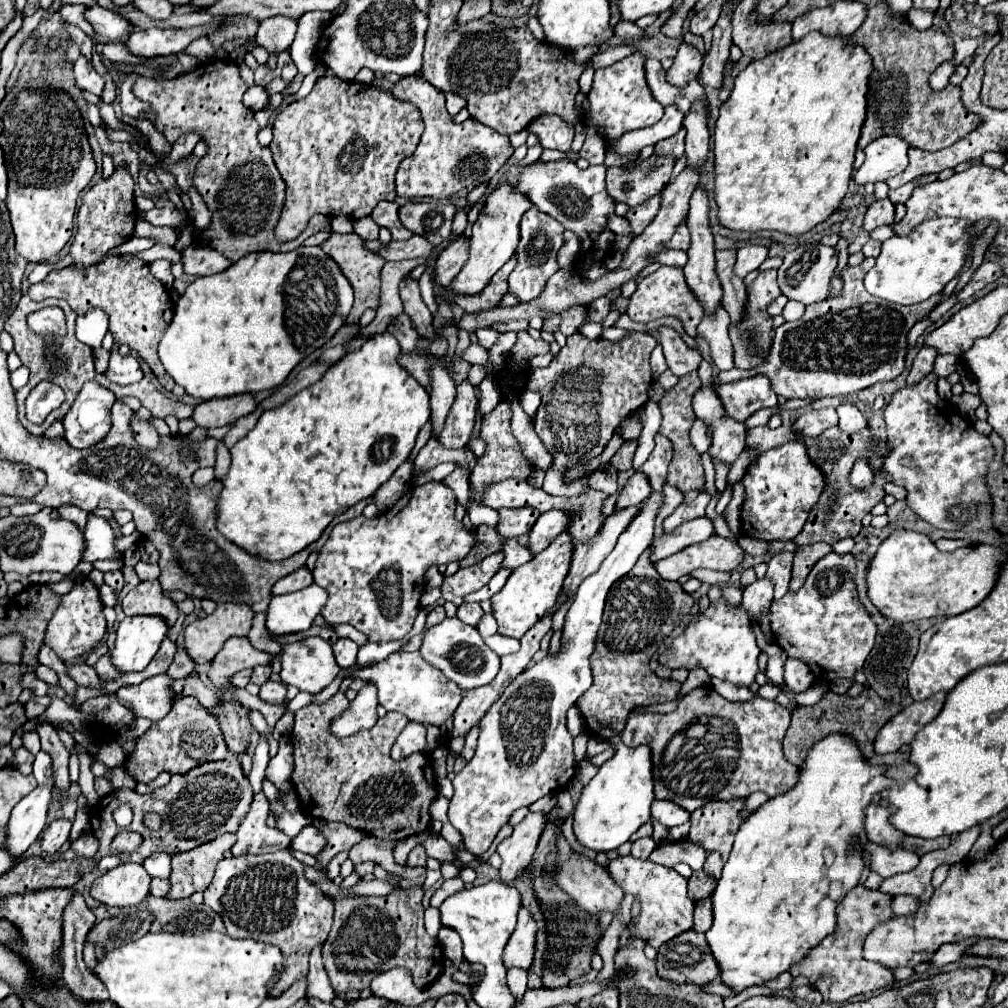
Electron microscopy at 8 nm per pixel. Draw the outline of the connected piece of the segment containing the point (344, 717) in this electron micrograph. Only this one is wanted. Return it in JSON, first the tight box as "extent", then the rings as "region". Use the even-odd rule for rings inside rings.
{"extent":[331,684,377,736],"region":[[[365,684],[357,698],[351,702],[351,708],[333,720],[331,730],[335,736],[351,736],[363,728],[371,728],[377,722],[377,690],[373,684]]]}

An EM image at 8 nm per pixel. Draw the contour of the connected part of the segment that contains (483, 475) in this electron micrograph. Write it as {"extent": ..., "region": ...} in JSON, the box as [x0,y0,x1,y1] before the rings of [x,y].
{"extent":[469,400,533,502],"region":[[[501,400],[501,404],[493,412],[483,416],[481,436],[483,436],[487,446],[485,446],[483,456],[477,458],[477,464],[475,464],[475,468],[471,472],[471,478],[469,478],[469,484],[471,484],[471,490],[473,490],[477,502],[481,502],[481,496],[485,494],[485,488],[489,484],[493,484],[497,480],[503,480],[503,478],[521,478],[521,480],[525,480],[531,474],[533,466],[523,456],[521,446],[517,444],[515,436],[509,430],[509,418],[511,418],[511,407],[507,400]]]}

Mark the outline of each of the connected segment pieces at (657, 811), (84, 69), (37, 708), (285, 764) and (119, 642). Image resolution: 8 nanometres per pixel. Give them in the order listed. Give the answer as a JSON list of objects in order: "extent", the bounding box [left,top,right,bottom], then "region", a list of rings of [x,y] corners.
[{"extent":[651,800,691,828],"region":[[[655,800],[651,806],[651,814],[657,822],[661,822],[667,828],[685,824],[691,818],[685,808],[681,808],[679,804],[673,804],[671,800]]]},{"extent":[73,54,105,96],"region":[[[83,54],[73,64],[73,76],[75,76],[77,86],[81,90],[87,90],[87,92],[101,96],[105,87],[105,79],[98,74],[91,61],[85,58]]]},{"extent":[25,696,51,720],"region":[[[35,696],[35,698],[31,698],[31,700],[25,704],[25,714],[27,714],[27,718],[31,720],[31,718],[41,716],[49,704],[51,704],[51,696],[43,696],[43,698]]]},{"extent":[265,735,293,790],"region":[[[282,735],[279,740],[279,752],[271,758],[265,778],[269,778],[279,790],[291,788],[291,770],[293,770],[293,746],[287,736]]]},{"extent":[113,616,167,672],"region":[[[127,616],[117,628],[113,664],[123,672],[143,670],[167,638],[167,628],[161,616]]]}]

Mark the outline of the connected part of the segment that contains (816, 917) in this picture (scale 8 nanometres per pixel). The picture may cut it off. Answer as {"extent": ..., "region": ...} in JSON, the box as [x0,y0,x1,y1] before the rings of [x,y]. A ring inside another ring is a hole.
{"extent":[705,736,897,992],"region":[[[827,736],[825,740],[817,740],[809,750],[805,764],[799,768],[797,784],[785,794],[769,798],[743,820],[735,834],[731,856],[713,892],[713,926],[705,934],[719,962],[721,980],[727,986],[741,992],[747,986],[773,980],[835,930],[837,904],[859,884],[865,868],[863,854],[865,844],[869,844],[869,838],[865,838],[865,808],[875,794],[897,784],[895,778],[885,774],[887,770],[889,766],[869,764],[869,758],[861,756],[861,748],[857,748],[853,740],[845,740],[845,736]],[[825,848],[831,848],[835,854],[831,866],[823,856]],[[835,882],[841,882],[841,896],[831,896],[829,892]]]}

